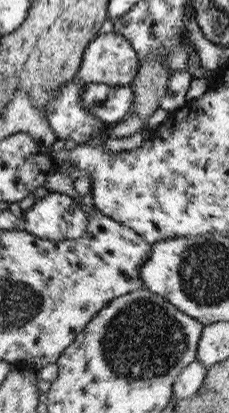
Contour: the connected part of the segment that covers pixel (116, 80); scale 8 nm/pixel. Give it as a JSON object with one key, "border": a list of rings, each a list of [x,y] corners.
{"border":[[[111,29],[101,31],[88,45],[78,79],[85,83],[131,86],[139,69],[140,61],[132,45]]]}

